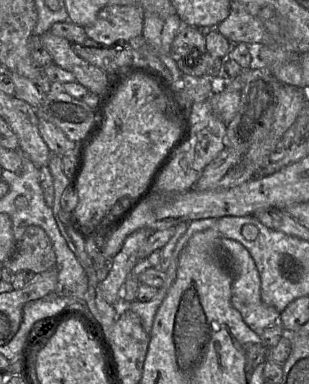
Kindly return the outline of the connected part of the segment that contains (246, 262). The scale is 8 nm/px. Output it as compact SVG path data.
M223 236L223 245L235 262L235 276L231 289L231 304L240 312L244 322L260 337L264 330L279 322L280 312L261 299L261 280L256 264L248 250L239 242Z

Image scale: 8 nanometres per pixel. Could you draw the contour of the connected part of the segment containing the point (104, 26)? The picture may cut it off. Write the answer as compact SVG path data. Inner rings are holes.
M107 5L85 30L91 40L103 45L113 45L128 43L141 36L143 24L143 11L139 5Z

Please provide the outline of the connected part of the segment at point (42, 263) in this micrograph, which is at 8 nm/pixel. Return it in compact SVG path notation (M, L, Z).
M30 226L3 266L13 273L31 271L37 275L53 268L55 264L56 255L51 239L43 228Z

